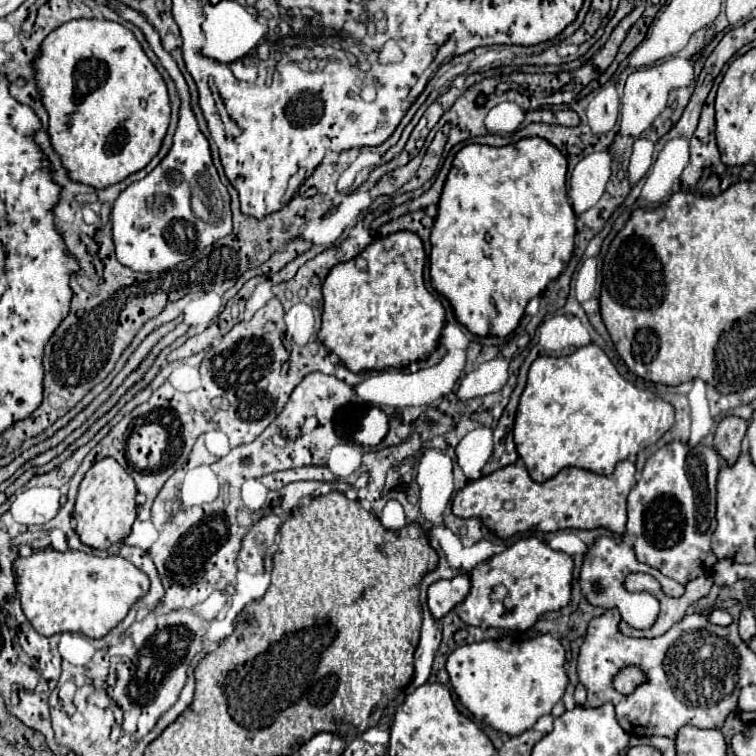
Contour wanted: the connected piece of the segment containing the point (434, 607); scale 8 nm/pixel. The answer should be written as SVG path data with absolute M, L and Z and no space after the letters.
M465 573L453 579L443 579L443 581L433 583L427 593L427 605L429 605L433 619L439 621L449 611L453 611L453 607L467 597L469 589L471 589L471 581L469 581L469 575Z

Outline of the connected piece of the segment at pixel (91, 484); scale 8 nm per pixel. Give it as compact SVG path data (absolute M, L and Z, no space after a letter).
M111 457L97 461L83 477L77 493L75 503L75 521L77 521L77 535L83 545L105 551L109 545L121 543L129 533L131 525L137 517L137 503L135 503L137 487L133 477Z

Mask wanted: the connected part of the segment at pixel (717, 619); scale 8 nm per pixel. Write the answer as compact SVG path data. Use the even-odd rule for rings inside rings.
M713 609L709 615L707 615L707 621L715 623L715 625L729 625L733 621L733 617L725 611L725 609Z

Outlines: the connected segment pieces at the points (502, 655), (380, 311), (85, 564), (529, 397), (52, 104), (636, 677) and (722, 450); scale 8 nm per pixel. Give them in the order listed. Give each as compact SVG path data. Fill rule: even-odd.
M549 633L523 641L491 639L457 647L447 659L447 673L459 701L473 713L473 717L507 735L521 735L523 731L531 729L539 717L549 715L555 703L561 701L569 683L565 673L565 649L559 639Z
M399 231L371 243L363 257L367 259L367 271L359 271L355 261L339 263L331 269L323 283L323 325L319 341L331 349L343 365L353 373L381 371L387 367L403 367L417 359L427 359L439 345L439 335L445 325L445 309L437 297L433 297L423 283L425 251L423 243L415 233Z
M49 547L43 551L35 551L31 557L19 557L13 567L17 575L17 591L19 597L23 599L23 613L31 621L33 629L45 637L51 637L55 633L75 631L93 639L101 639L117 623L121 623L129 613L129 609L149 591L149 577L127 559L115 555L101 559L83 551L69 549L65 553L59 553Z
M589 343L569 357L539 357L533 361L527 387L517 407L513 439L517 453L523 459L525 469L529 471L529 477L537 483L543 483L555 477L565 467L579 467L597 475L609 475L619 461L625 461L637 455L641 449L657 443L673 423L673 405L648 389L637 387L635 383L623 379L605 351L599 345Z
M75 19L61 25L43 41L35 73L43 105L49 113L53 149L61 155L73 181L105 189L143 169L157 155L171 119L169 95L161 73L127 27L107 19Z
M625 667L623 671L619 671L619 675L615 677L615 681L613 681L613 685L615 685L615 689L619 691L619 693L631 693L639 683L643 683L645 681L645 675L643 675L643 671L639 669L639 667Z
M725 417L719 423L715 431L713 447L727 461L727 465L733 465L741 455L741 443L743 443L745 431L747 431L747 421L739 417Z

